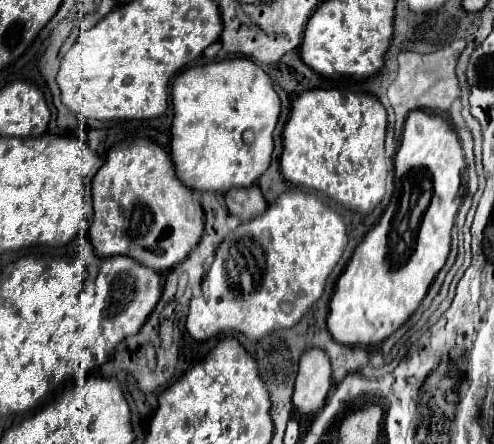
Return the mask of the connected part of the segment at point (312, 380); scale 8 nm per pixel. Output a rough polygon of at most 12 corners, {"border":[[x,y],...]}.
{"border":[[322,349],[300,359],[294,411],[316,413],[332,387]]}

